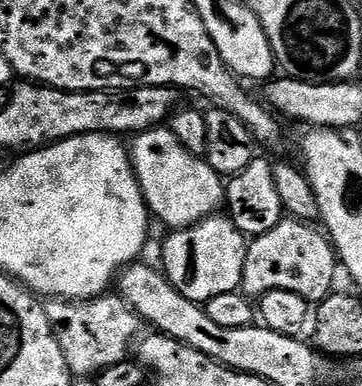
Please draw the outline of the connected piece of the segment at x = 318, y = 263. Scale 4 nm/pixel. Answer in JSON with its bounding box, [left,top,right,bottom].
[240,218,338,302]

